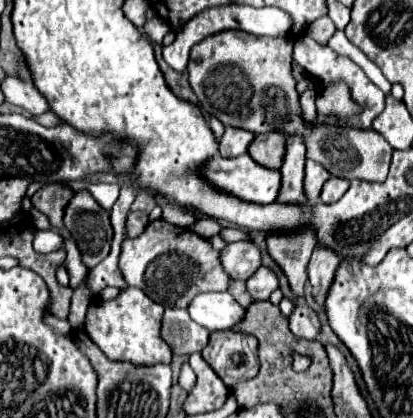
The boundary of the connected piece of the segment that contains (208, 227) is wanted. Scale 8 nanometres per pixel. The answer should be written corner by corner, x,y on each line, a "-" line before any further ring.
204,216
204,218
200,218
200,220
192,226
192,230
194,230
196,234
204,236
204,238
210,238
210,236
214,236
214,234
220,234
222,226
220,226
220,222
218,222
218,220

